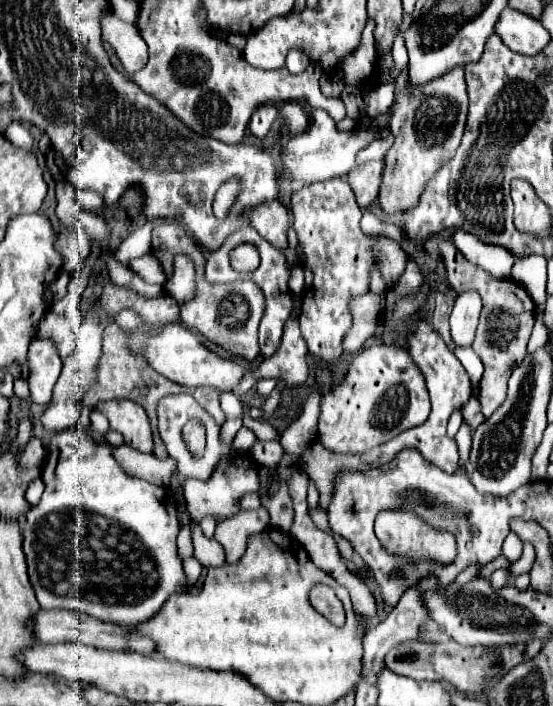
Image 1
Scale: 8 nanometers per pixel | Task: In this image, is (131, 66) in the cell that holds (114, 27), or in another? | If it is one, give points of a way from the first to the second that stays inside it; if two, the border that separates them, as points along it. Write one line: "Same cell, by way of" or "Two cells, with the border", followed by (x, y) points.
Same cell, by way of (126, 43)

